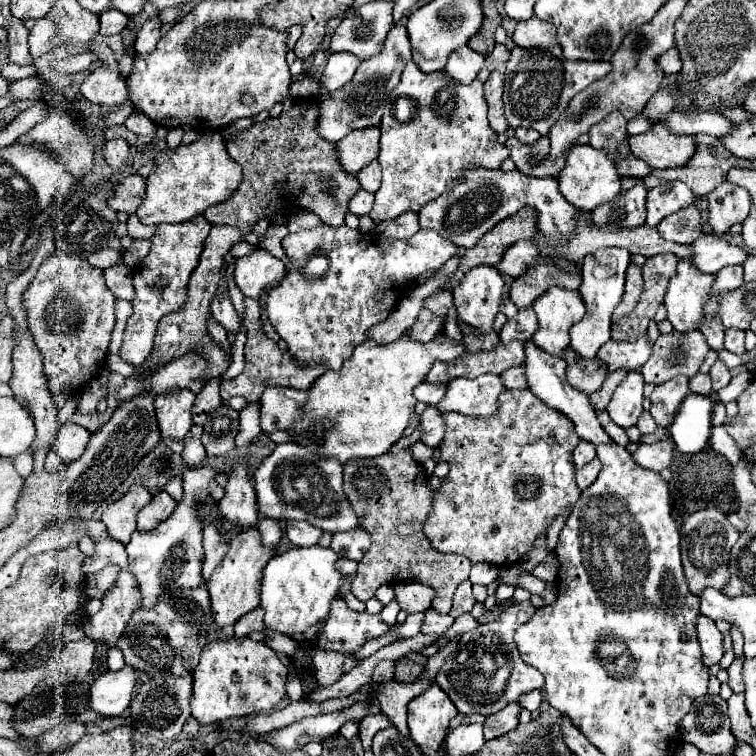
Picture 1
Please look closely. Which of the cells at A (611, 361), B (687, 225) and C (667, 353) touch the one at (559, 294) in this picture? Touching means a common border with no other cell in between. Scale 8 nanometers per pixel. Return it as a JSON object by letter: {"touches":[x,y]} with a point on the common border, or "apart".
{"A":"apart","B":"apart","C":"apart"}

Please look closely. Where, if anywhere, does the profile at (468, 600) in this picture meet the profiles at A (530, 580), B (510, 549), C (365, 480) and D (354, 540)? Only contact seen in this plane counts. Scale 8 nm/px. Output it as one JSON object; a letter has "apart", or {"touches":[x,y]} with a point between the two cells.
{"A":"apart","B":"apart","C":{"touches":[454,593]},"D":"apart"}

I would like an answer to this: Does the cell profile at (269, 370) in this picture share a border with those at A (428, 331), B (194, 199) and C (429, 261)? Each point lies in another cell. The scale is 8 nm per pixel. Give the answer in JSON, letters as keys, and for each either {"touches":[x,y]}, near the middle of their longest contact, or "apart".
{"A":"apart","B":"apart","C":{"touches":[306,365]}}

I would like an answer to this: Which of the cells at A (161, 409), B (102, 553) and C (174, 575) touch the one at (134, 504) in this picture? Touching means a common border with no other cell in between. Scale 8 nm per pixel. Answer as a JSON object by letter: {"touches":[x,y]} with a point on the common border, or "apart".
{"A":"apart","B":{"touches":[117,540]},"C":{"touches":[130,538]}}

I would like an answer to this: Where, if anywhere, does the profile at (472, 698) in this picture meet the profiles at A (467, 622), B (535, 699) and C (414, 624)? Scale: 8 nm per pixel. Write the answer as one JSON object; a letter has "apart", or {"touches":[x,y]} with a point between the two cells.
{"A":{"touches":[469,630]},"B":{"touches":[528,692]},"C":"apart"}

